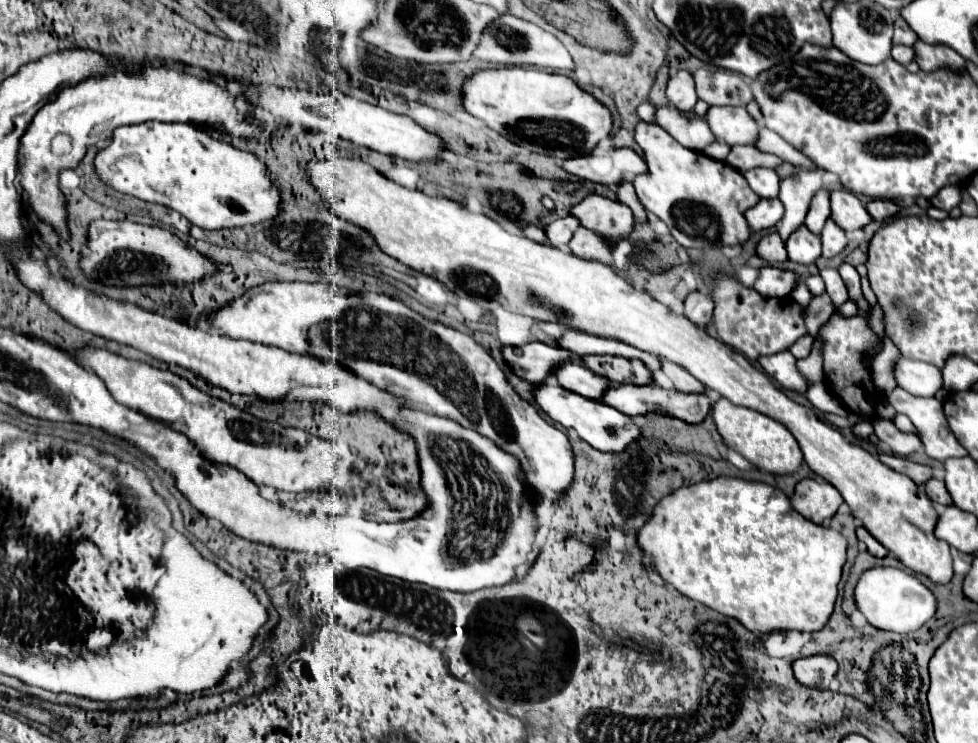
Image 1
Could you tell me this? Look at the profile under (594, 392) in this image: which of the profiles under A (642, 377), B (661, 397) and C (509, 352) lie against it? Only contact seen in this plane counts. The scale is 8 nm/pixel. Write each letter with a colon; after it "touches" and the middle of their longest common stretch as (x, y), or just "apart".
A: touches (593, 372)
B: touches (604, 392)
C: touches (559, 366)

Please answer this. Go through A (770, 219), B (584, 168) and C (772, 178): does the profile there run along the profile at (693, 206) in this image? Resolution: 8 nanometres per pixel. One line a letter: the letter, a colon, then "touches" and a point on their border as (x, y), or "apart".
A: touches (745, 216)
B: touches (647, 165)
C: touches (750, 187)

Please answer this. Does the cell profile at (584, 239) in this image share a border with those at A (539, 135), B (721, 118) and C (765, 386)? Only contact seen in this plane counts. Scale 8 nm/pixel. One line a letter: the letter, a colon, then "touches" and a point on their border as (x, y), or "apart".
A: apart
B: apart
C: touches (582, 257)

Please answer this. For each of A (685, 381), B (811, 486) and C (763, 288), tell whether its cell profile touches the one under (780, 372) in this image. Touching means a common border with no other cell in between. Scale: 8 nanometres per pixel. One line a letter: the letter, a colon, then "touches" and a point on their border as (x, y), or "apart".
A: apart
B: apart
C: apart

